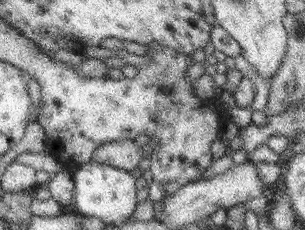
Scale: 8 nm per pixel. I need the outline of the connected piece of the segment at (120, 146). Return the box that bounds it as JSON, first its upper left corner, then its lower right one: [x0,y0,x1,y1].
[93,139,143,172]

